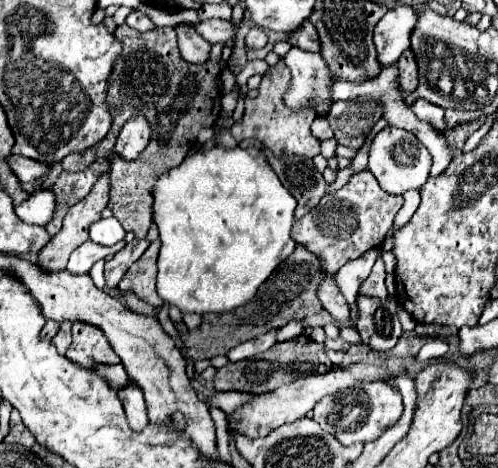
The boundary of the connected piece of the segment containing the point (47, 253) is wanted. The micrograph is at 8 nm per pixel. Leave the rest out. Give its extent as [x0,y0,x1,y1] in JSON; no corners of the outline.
[38,170,110,270]

